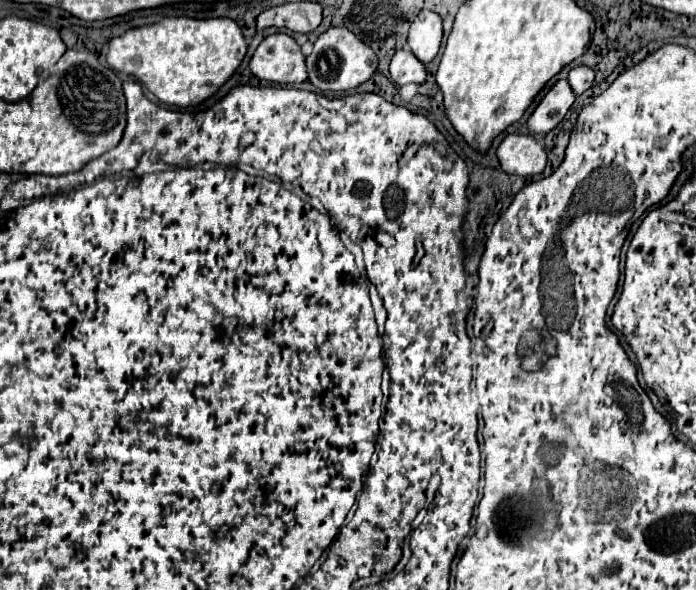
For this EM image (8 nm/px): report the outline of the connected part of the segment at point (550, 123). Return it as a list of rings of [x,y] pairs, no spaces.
[[[557,80],[551,90],[543,96],[543,100],[537,104],[533,114],[527,120],[527,126],[535,134],[545,134],[551,128],[555,128],[575,102],[575,94],[567,80]]]

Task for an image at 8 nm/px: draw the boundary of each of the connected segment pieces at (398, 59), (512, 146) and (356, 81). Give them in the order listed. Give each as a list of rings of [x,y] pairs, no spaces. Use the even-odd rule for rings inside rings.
[[[401,48],[393,54],[393,60],[391,60],[391,80],[399,86],[409,84],[409,82],[423,84],[425,66],[423,66],[423,62],[419,62],[415,58],[415,54],[409,48]]]
[[[507,134],[497,146],[497,158],[501,170],[517,176],[535,176],[543,172],[547,154],[533,136]]]
[[[331,26],[327,32],[323,32],[315,40],[311,54],[305,56],[305,66],[307,66],[309,82],[317,90],[321,90],[321,92],[343,92],[343,90],[357,88],[359,84],[367,82],[373,76],[373,72],[377,70],[377,56],[349,28]]]

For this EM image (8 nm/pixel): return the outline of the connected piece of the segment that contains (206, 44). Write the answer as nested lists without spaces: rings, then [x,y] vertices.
[[[175,16],[175,18],[163,18],[155,24],[145,24],[139,28],[131,28],[121,36],[115,36],[109,40],[107,48],[107,64],[123,72],[135,80],[139,80],[149,92],[153,92],[163,104],[169,106],[197,106],[203,100],[207,100],[211,94],[217,92],[217,88],[231,78],[231,74],[241,64],[243,56],[247,52],[247,42],[241,34],[241,28],[231,18],[187,18],[187,16]]]

